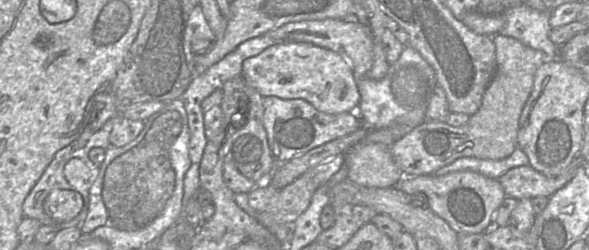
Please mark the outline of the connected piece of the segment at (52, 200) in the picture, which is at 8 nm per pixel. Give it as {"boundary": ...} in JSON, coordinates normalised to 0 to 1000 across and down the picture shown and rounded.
{"boundary":[[[90,760],[71,812],[75,848],[95,884],[95,896],[114,888],[134,856],[141,792],[124,760]]]}

